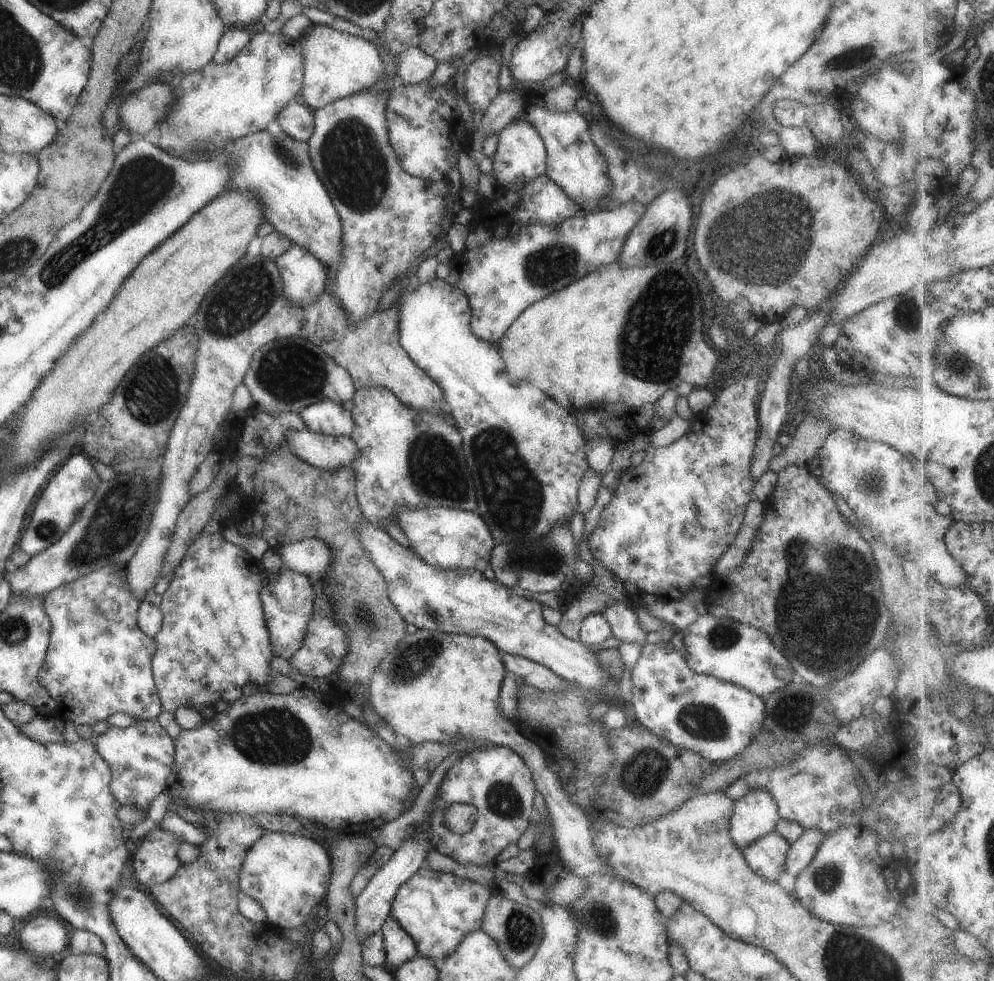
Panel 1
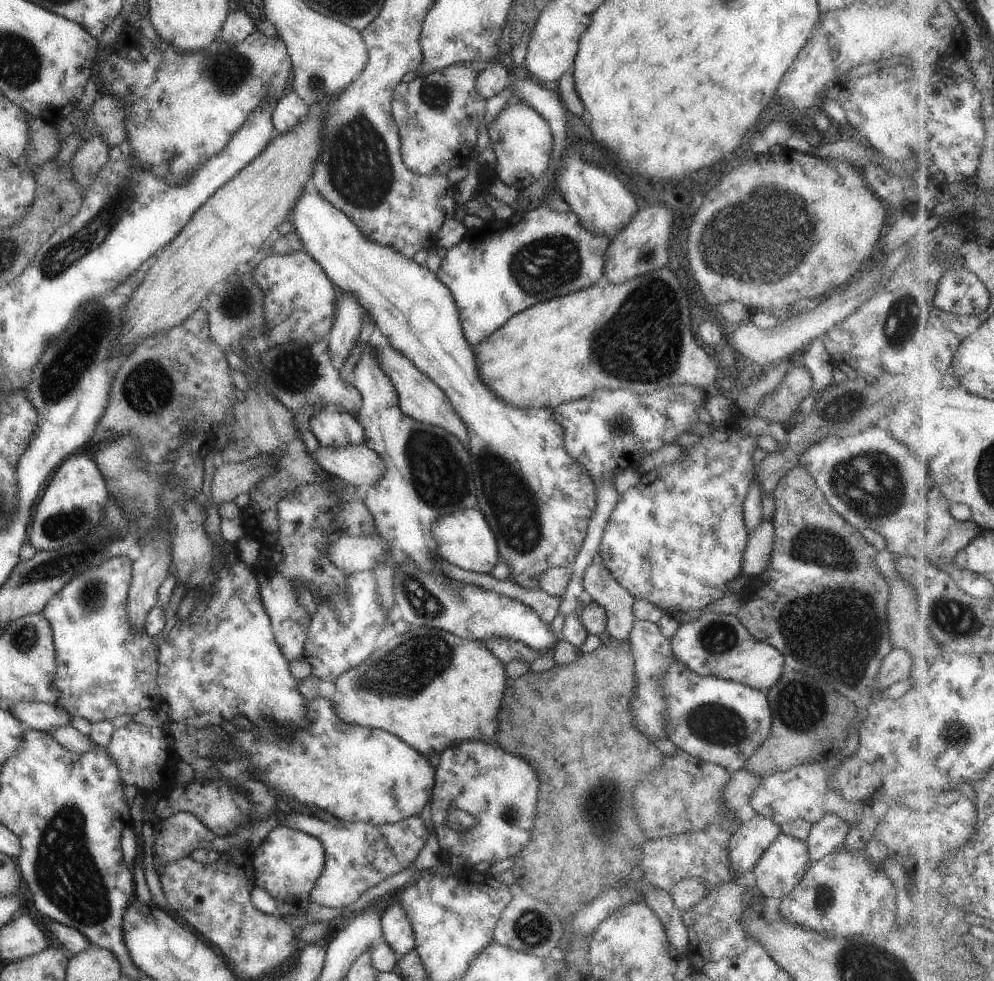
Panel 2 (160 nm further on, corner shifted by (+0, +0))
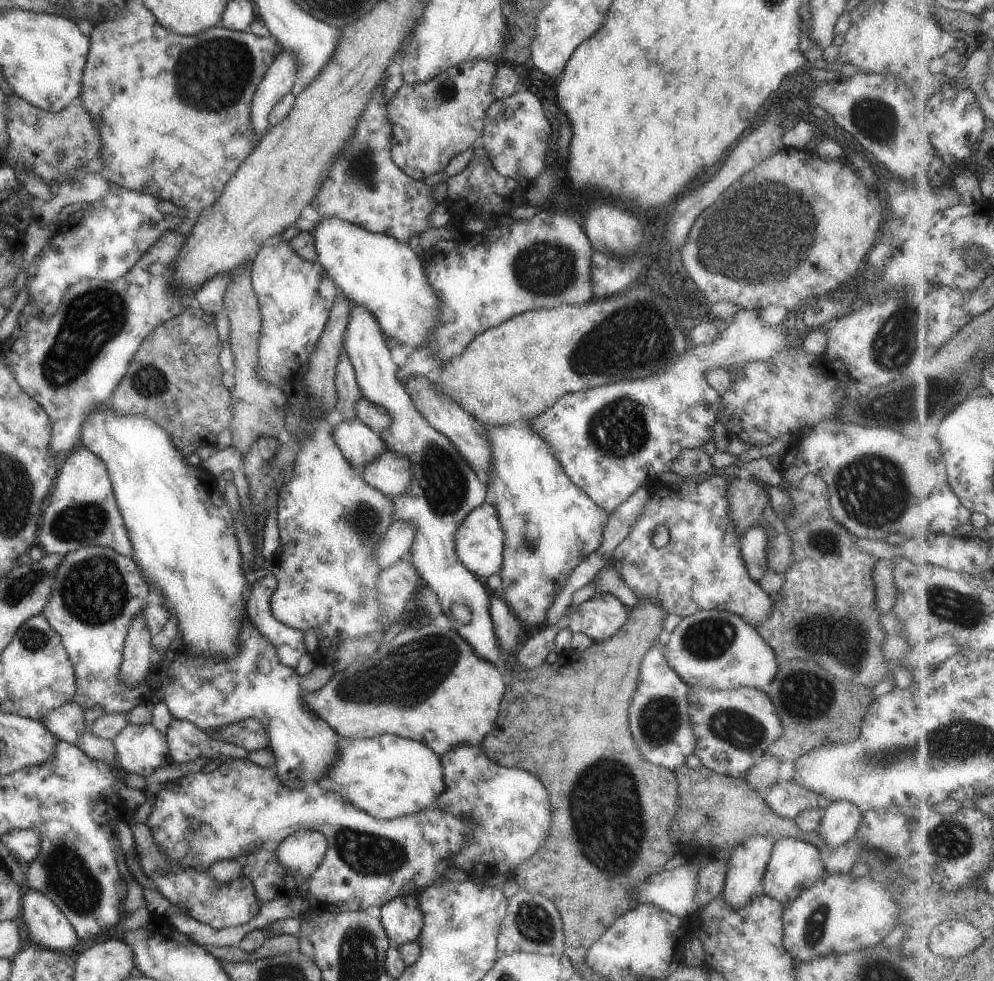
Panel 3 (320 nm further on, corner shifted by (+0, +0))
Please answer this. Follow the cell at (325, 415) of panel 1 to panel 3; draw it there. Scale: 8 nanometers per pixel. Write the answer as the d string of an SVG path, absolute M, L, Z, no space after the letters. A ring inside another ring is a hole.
M357 419L335 423L331 436L345 460L357 471L387 451L383 439Z

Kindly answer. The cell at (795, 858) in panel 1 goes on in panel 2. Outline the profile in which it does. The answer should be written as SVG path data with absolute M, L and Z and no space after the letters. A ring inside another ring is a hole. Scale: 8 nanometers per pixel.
M827 813L814 822L804 838L810 864L842 846L850 826L839 815Z

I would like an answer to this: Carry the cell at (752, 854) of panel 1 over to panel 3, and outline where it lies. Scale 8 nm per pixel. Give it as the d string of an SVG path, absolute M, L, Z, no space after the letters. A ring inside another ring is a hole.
M781 837L772 844L760 892L774 898L781 906L786 905L799 896L802 890L813 885L824 870L824 859L816 846L793 837Z

